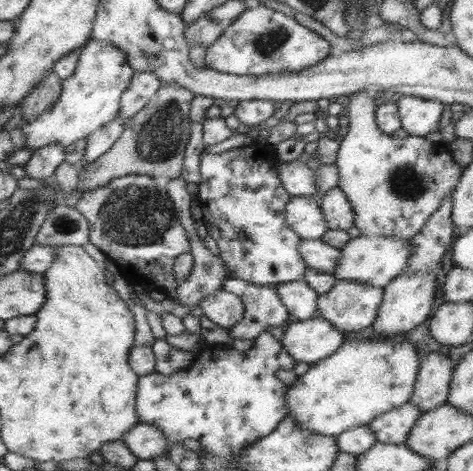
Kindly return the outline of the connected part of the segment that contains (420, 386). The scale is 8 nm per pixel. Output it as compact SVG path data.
M428 352L421 356L414 380L414 392L408 396L408 403L422 412L444 405L454 366L448 355Z

